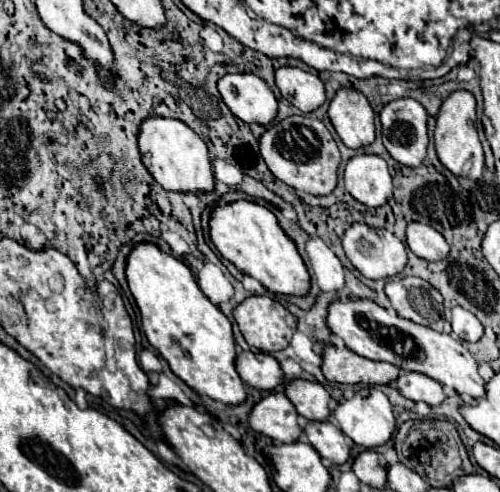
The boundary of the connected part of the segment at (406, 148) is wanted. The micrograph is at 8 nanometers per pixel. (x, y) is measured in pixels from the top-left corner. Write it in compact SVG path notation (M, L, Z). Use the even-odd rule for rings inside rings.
M398 98L388 102L382 112L380 112L380 122L382 122L382 142L390 156L404 164L404 166L420 166L422 160L426 158L426 146L428 146L428 128L426 128L426 110L422 108L420 102L412 98Z

